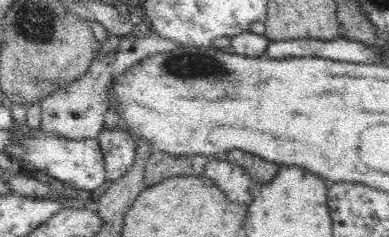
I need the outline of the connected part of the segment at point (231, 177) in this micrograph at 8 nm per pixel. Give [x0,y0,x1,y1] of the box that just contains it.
[203,157,255,206]

